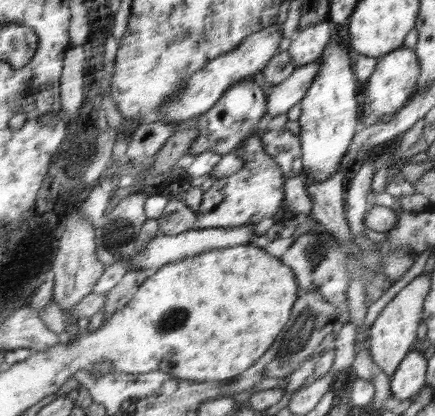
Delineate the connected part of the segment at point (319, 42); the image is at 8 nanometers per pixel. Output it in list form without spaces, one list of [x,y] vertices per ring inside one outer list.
[[[328,20],[316,22],[304,29],[298,29],[288,40],[286,50],[296,67],[305,66],[321,57],[328,41],[330,41]]]

